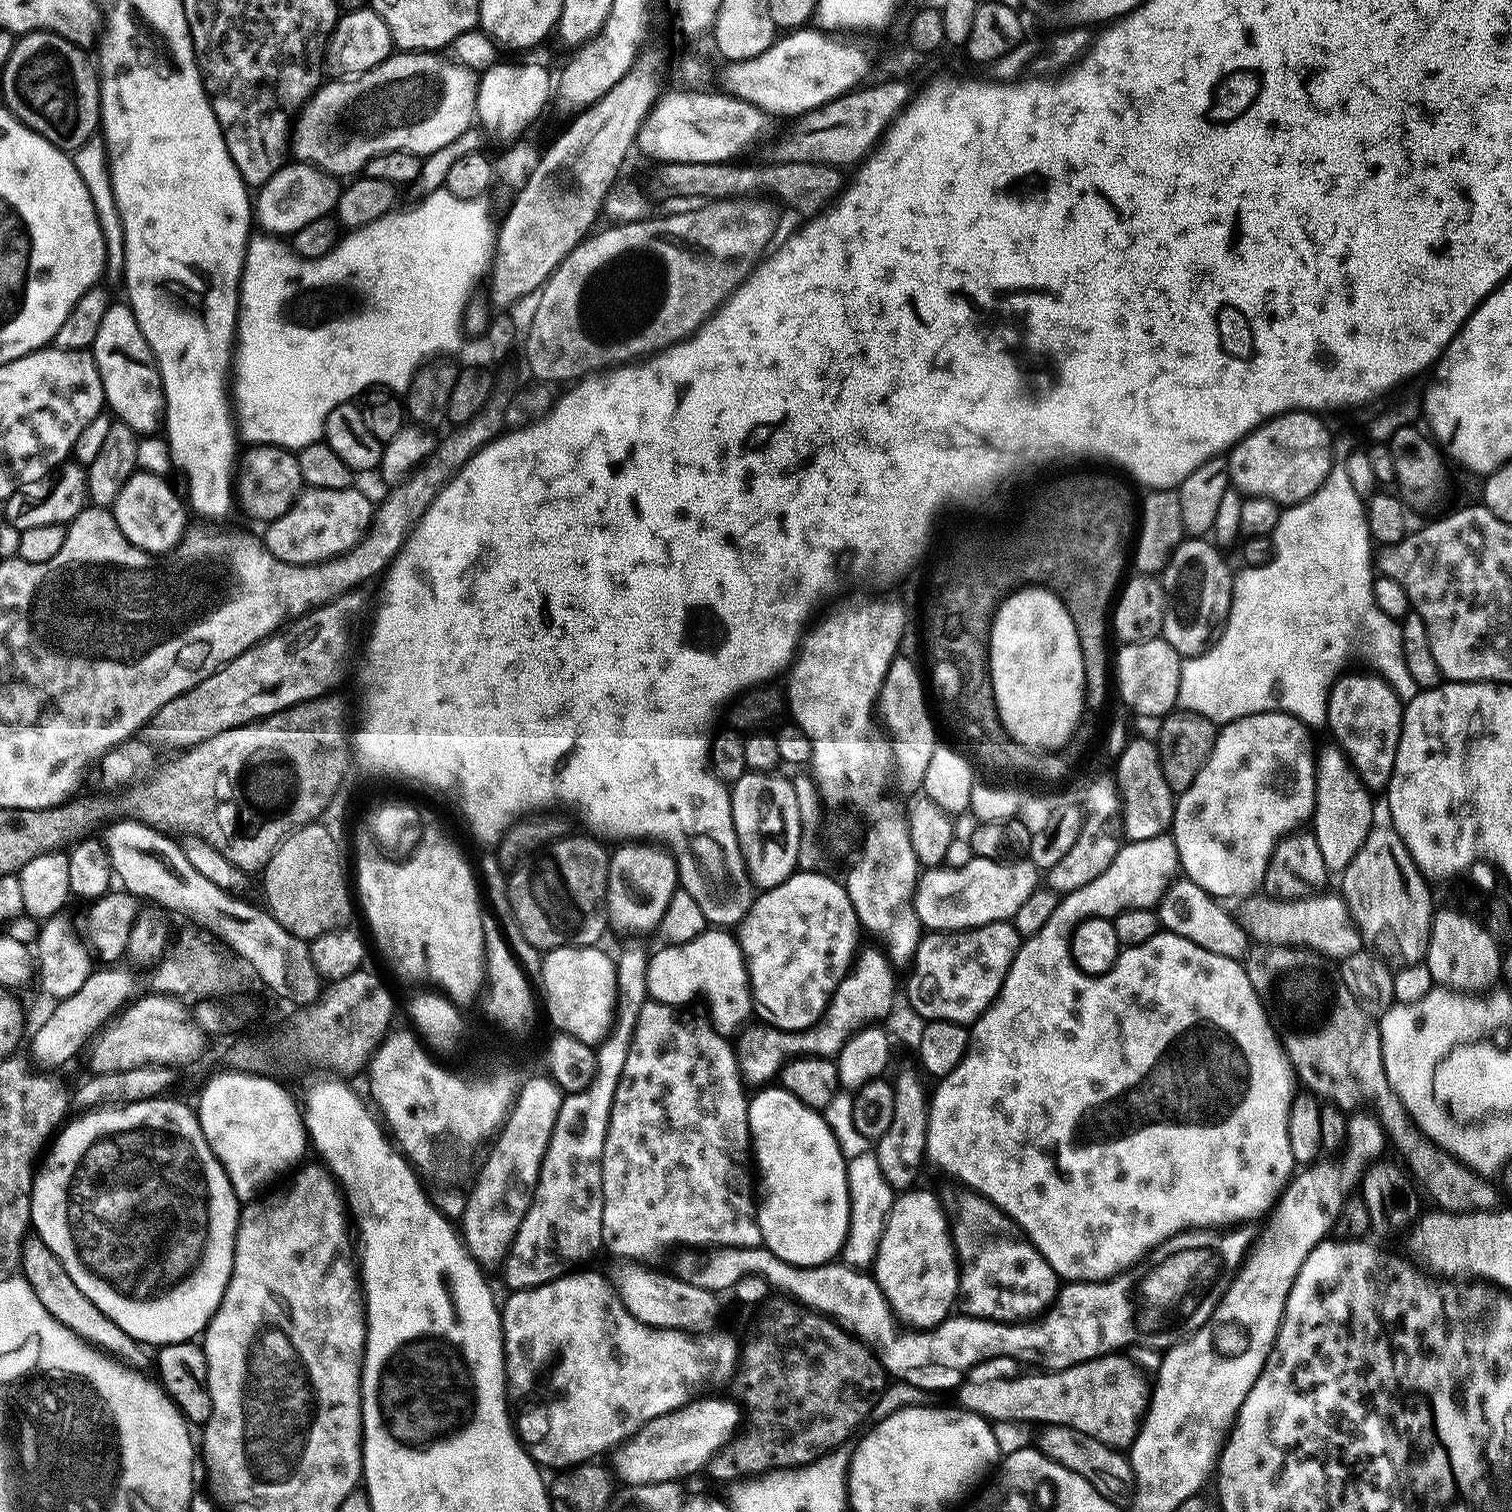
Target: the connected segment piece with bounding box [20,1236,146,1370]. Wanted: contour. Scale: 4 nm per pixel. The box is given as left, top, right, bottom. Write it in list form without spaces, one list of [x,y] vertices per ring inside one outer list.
[[[30,1236],[25,1239],[23,1246],[23,1258],[20,1267],[23,1279],[27,1281],[38,1302],[46,1307],[46,1312],[72,1332],[82,1337],[94,1348],[110,1355],[113,1359],[128,1365],[136,1370],[142,1370],[146,1364],[145,1349],[126,1334],[113,1320],[102,1314],[100,1310],[80,1290],[74,1286],[73,1279],[66,1274],[65,1268],[58,1262],[57,1256],[45,1246],[37,1236]]]

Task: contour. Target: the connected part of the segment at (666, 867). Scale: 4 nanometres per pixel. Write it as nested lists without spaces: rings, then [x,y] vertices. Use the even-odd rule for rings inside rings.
[[[624,842],[617,852],[611,853],[608,862],[608,919],[611,927],[624,932],[648,932],[659,929],[662,914],[670,906],[670,898],[676,893],[680,871],[676,869],[677,857],[667,847],[655,848],[652,842]]]

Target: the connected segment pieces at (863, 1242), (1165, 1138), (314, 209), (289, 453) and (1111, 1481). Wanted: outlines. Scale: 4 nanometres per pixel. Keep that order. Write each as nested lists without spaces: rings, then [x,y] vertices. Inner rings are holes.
[[[871,1151],[860,1152],[847,1161],[848,1166],[848,1237],[842,1249],[843,1263],[850,1268],[864,1270],[875,1261],[876,1251],[892,1212],[894,1190],[878,1166],[878,1158]]]
[[[1171,835],[1134,840],[1121,847],[1114,862],[1110,862],[1110,866],[1106,866],[1094,882],[1076,892],[1063,893],[1046,926],[1021,943],[992,1004],[971,1025],[968,1049],[962,1062],[958,1062],[954,1071],[937,1083],[940,1085],[930,1096],[927,1159],[931,1163],[933,1160],[946,1175],[973,1188],[977,1197],[999,1208],[1015,1227],[1017,1224],[1024,1231],[1021,1233],[1064,1282],[1109,1280],[1111,1276],[1117,1276],[1133,1264],[1140,1263],[1162,1241],[1179,1232],[1187,1232],[1189,1228],[1234,1226],[1239,1222],[1248,1222],[1244,1220],[1260,1216],[1267,1210],[1272,1195],[1281,1191],[1294,1172],[1288,1133],[1288,1114],[1294,1095],[1292,1064],[1284,1053],[1273,1021],[1264,1011],[1264,1003],[1250,982],[1248,969],[1241,961],[1202,950],[1202,946],[1163,930],[1142,946],[1124,948],[1116,958],[1116,965],[1103,976],[1089,976],[1087,972],[1081,972],[1072,959],[1070,941],[1077,924],[1081,920],[1109,915],[1108,903],[1112,896],[1108,888],[1116,892],[1123,888],[1160,890],[1177,875],[1179,868],[1180,855]]]
[[[303,162],[291,163],[276,171],[254,198],[255,221],[270,236],[292,236],[314,220],[325,217],[335,207],[340,193],[337,183],[319,169]]]
[[[257,444],[238,460],[238,502],[256,520],[277,520],[296,501],[302,491],[304,479],[298,470],[296,452],[287,448],[276,448],[273,444]]]
[[[1052,1426],[1048,1432],[1038,1441],[1038,1447],[1045,1456],[1049,1456],[1054,1462],[1066,1466],[1074,1474],[1086,1478],[1098,1494],[1102,1494],[1107,1500],[1121,1506],[1126,1502],[1135,1501],[1136,1498],[1136,1475],[1132,1469],[1131,1459],[1123,1451],[1112,1448],[1108,1444],[1098,1442],[1098,1438],[1090,1438],[1081,1432],[1073,1432],[1063,1426]]]

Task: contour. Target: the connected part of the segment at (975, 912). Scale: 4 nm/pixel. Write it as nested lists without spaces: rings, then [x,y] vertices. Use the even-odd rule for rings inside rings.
[[[974,858],[970,862],[966,862],[966,866],[961,868],[949,868],[947,866],[932,866],[927,870],[919,873],[914,889],[914,907],[916,909],[916,916],[920,919],[921,925],[928,930],[939,930],[941,932],[951,932],[953,930],[963,930],[966,928],[981,928],[983,924],[993,924],[999,920],[1011,921],[1016,915],[1018,906],[1022,906],[1022,902],[1026,902],[1026,898],[1030,898],[1030,894],[1036,887],[1038,887],[1038,870],[1030,862],[1005,862],[1002,860],[982,860]]]

